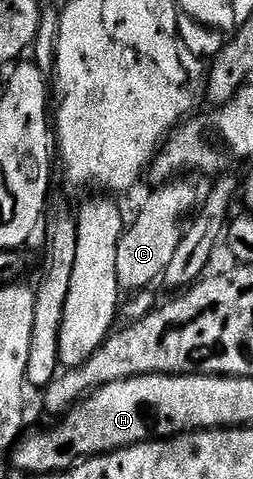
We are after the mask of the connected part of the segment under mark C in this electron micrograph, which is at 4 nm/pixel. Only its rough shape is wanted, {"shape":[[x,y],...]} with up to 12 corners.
{"shape":[[190,182],[158,188],[123,233],[123,291],[165,275],[200,206]]}

